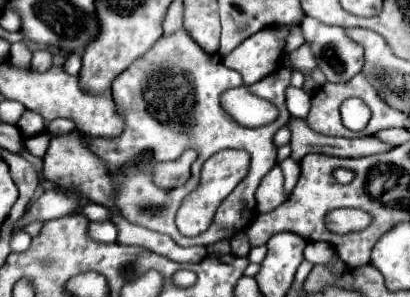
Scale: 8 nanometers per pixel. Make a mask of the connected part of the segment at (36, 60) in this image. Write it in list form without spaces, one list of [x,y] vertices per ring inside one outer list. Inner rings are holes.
[[[34,51],[32,67],[36,71],[48,71],[52,67],[52,55],[48,51]]]

